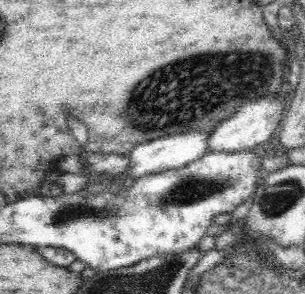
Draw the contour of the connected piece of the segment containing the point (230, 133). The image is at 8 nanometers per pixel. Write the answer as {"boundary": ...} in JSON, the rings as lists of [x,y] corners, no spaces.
{"boundary":[[[282,94],[268,96],[245,103],[243,109],[239,109],[231,117],[214,126],[214,130],[208,135],[206,148],[209,152],[226,151],[227,153],[239,153],[245,149],[254,149],[264,146],[267,142],[273,142],[274,136],[280,129],[283,119],[283,106],[285,99]]]}

